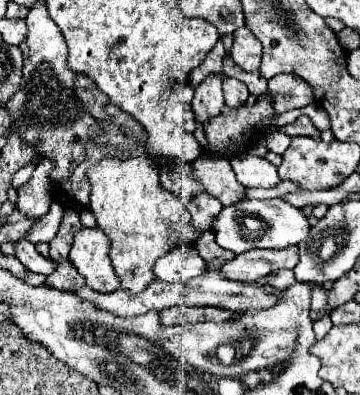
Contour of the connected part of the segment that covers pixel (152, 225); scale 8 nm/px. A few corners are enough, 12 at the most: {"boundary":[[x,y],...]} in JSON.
{"boundary":[[149,157],[89,167],[89,207],[127,293],[191,215]]}

